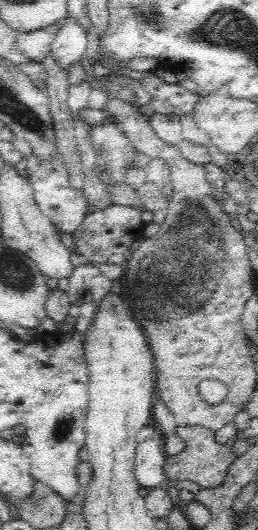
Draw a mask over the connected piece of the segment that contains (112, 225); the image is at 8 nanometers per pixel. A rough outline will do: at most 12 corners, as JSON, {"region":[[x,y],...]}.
{"region":[[112,204],[86,216],[73,253],[125,268],[146,229],[142,212]]}

